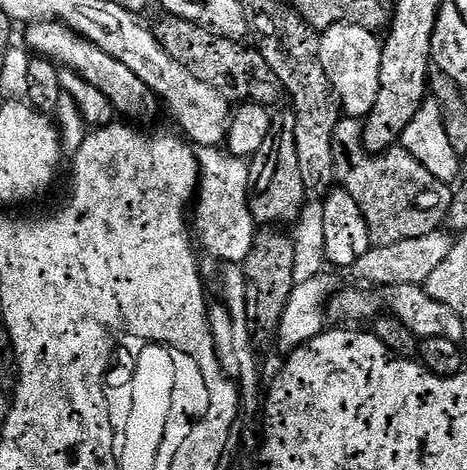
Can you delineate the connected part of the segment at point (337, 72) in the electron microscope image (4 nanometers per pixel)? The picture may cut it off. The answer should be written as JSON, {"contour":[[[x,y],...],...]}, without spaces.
{"contour":[[[334,24],[332,28],[322,29],[321,66],[339,95],[342,111],[351,118],[365,118],[377,102],[377,90],[381,86],[381,54],[383,46],[378,36],[370,28],[356,24]]]}

